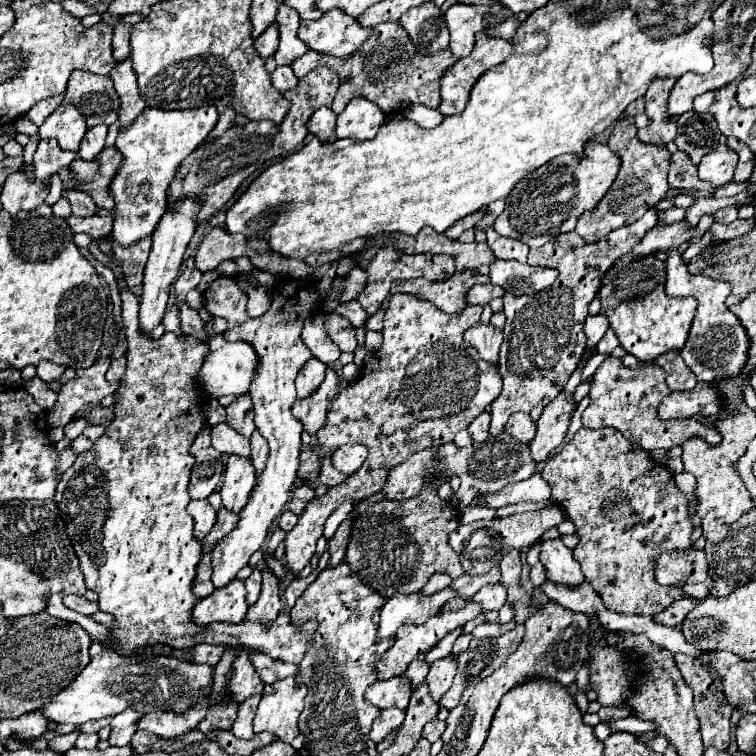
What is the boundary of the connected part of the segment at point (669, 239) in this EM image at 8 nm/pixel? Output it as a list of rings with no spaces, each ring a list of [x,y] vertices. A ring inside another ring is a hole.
[[[681,221],[677,225],[655,225],[651,231],[645,233],[645,237],[631,249],[633,255],[655,255],[655,253],[667,253],[681,245],[683,241],[689,241],[693,237],[693,229],[687,229],[687,225]]]

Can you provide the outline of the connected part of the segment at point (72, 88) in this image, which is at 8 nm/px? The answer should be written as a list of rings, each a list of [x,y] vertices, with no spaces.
[[[75,69],[69,77],[63,103],[75,105],[87,121],[87,127],[115,123],[115,89],[113,81],[103,75]]]

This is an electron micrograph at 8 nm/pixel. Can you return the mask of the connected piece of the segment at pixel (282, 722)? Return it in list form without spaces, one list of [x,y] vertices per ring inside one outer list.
[[[287,677],[287,681],[279,681],[273,685],[271,695],[263,695],[261,703],[257,707],[253,729],[255,733],[269,731],[281,741],[293,741],[293,737],[299,733],[297,721],[303,711],[303,699],[307,695],[305,685],[297,685],[293,677]]]

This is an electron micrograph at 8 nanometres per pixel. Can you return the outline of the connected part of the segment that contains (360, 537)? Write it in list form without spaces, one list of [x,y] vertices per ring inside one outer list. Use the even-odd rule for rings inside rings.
[[[427,475],[419,495],[407,501],[383,499],[355,515],[343,561],[351,567],[355,577],[381,597],[395,593],[411,595],[417,593],[433,573],[447,573],[453,579],[465,573],[457,553],[449,545],[449,533],[457,527],[459,511],[437,495],[433,477]]]

